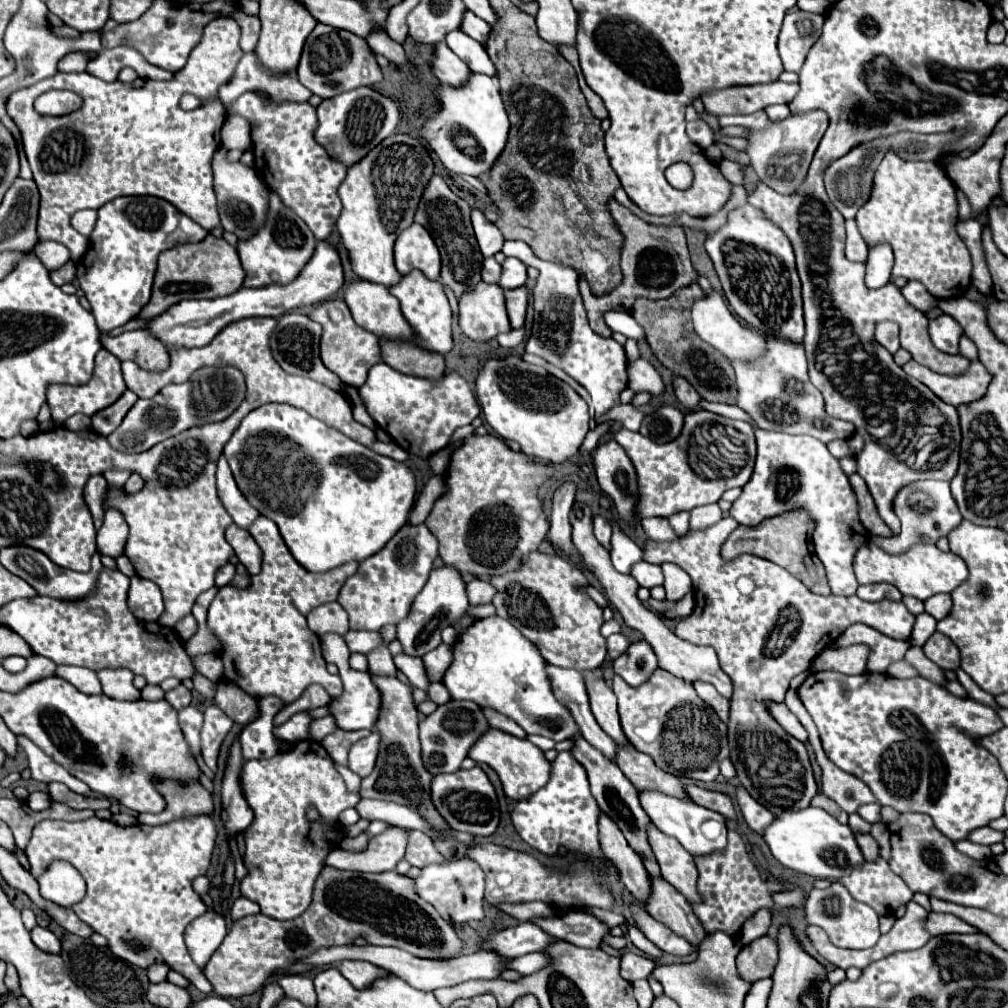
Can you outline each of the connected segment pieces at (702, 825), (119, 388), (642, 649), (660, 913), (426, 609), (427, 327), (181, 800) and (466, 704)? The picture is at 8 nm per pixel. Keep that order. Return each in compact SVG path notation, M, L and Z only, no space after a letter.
M639 792L639 800L651 822L663 832L679 840L679 844L691 854L691 856L707 856L717 850L725 850L727 846L727 826L725 818L719 812L707 810L703 806L697 806L693 802L685 802L661 792Z
M103 348L103 350L97 352L95 370L93 370L91 380L87 384L81 384L81 386L51 384L49 392L47 392L47 404L51 406L53 420L63 424L73 414L87 414L87 416L91 416L91 414L107 408L107 406L111 406L117 398L121 398L121 394L125 390L127 390L127 386L125 386L123 376L121 376L121 360Z
M647 640L633 642L629 650L613 662L615 674L619 674L629 686L641 686L645 680L649 680L657 666L655 652Z
M653 878L651 886L651 898L649 902L645 902L647 912L699 950L699 942L703 938L705 928L693 914L691 904L663 878Z
M451 566L433 568L431 576L425 584L425 588L417 594L409 616L397 624L397 638L403 644L403 652L411 656L425 656L429 650L437 648L441 644L441 632L445 626L451 624L451 620L461 618L469 608L467 596L465 596L465 580L459 570Z
M411 270L397 284L389 286L389 292L399 300L401 312L409 320L411 328L415 330L419 346L439 354L447 354L453 346L453 340L451 340L451 308L443 284L425 278L419 270Z
M161 782L159 786L161 786L159 792L163 792L167 798L167 808L161 814L139 814L137 816L139 824L161 826L181 818L213 814L213 798L203 786L199 784L177 786L175 782L165 782L165 784Z
M449 700L447 704L439 706L433 714L429 714L419 724L419 740L423 752L425 768L437 776L443 772L457 772L461 768L463 758L469 754L471 746L489 730L489 722L475 702L469 700Z

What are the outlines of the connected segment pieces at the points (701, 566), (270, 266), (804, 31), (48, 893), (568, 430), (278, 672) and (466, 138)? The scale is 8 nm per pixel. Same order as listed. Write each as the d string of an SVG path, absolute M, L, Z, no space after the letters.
M725 516L719 524L703 530L703 532L689 532L685 538L679 538L677 542L645 542L643 560L661 564L661 562L673 562L681 566L693 580L693 592L695 592L695 608L693 612L683 618L675 634L695 646L711 646L717 656L721 668L733 678L735 692L731 698L731 718L729 718L729 748L731 748L731 762L737 768L737 776L743 784L743 788L771 814L783 814L785 810L803 810L809 806L811 798L817 794L817 784L813 780L811 762L805 750L805 744L789 736L767 712L765 702L783 702L785 692L789 688L789 682L793 676L809 670L811 660L821 654L821 650L835 644L839 634L855 624L863 622L881 634L895 638L895 640L909 640L913 620L915 616L905 608L903 602L893 600L879 600L879 602L865 602L857 596L819 596L813 594L803 582L799 582L795 576L791 576L785 568L761 560L759 556L741 554L733 562L725 562L719 554L721 544L725 538L737 528L739 524Z
M271 192L271 202L269 202L269 218L265 226L251 236L249 240L239 240L237 252L245 270L245 288L259 288L259 286L269 286L269 284L287 284L301 274L305 268L305 262L313 256L315 250L315 236L309 230L309 226L297 218L295 212L291 212L287 206L281 206L281 200L275 192Z
M791 10L785 16L777 46L779 48L811 48L815 40L821 36L823 20L825 18L821 14Z
M53 862L37 882L41 886L41 894L63 908L75 906L75 902L81 902L85 896L85 880L73 866L69 866L69 862Z
M507 356L503 360L489 360L479 376L477 376L477 398L481 400L481 410L487 420L487 424L505 440L515 440L521 446L521 452L527 456L533 456L537 460L543 460L547 464L561 464L565 460L571 460L587 430L589 430L589 414L587 414L587 404L577 392L565 384L563 380L547 374L545 368L533 366L523 362L517 356Z
M259 516L249 532L263 550L263 570L257 576L251 576L247 588L233 588L233 584L219 588L207 618L207 628L221 642L219 656L225 664L225 678L229 654L237 674L233 682L253 698L277 696L289 704L311 684L321 684L331 698L337 698L343 692L341 678L327 672L317 636L307 628L305 618L313 608L333 602L345 580L357 572L359 564L349 562L321 574L309 572L297 564L275 522Z
M471 74L469 82L461 88L441 84L437 98L441 102L441 110L423 126L421 136L429 142L447 170L479 178L491 170L493 162L497 162L509 136L509 118L499 94L497 78Z

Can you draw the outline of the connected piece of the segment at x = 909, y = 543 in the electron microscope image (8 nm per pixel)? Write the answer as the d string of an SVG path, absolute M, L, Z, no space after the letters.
M925 480L905 486L905 490L901 490L895 498L895 514L901 520L901 532L897 536L891 538L871 536L871 542L889 554L903 554L905 550L917 544L935 544L939 538L947 536L957 524L963 522L961 512L957 510L957 504L949 492L949 484L935 480Z

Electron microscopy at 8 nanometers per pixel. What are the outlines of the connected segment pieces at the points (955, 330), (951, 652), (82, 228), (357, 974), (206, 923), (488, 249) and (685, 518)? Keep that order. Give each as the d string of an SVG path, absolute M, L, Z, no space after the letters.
M941 314L929 320L929 334L933 344L942 352L959 354L959 338L963 330L955 318L951 318L949 314Z
M935 632L923 646L923 652L943 670L957 670L961 666L961 656L957 646L943 634Z
M81 210L73 216L73 228L87 238L93 232L95 220L97 220L97 210Z
M343 960L337 964L339 972L355 986L355 988L369 988L377 978L387 978L389 972L385 972L379 966L373 966L369 962L353 962Z
M205 912L197 920L193 920L185 930L185 944L193 962L205 968L217 946L223 942L225 934L225 920L217 912Z
M473 208L471 222L473 222L473 230L475 230L475 236L477 236L477 242L479 242L479 248L481 248L483 256L485 258L495 256L505 242L501 230L485 218L481 208Z
M679 512L673 514L669 518L669 524L673 526L673 530L677 530L677 534L685 534L689 530L689 512Z

